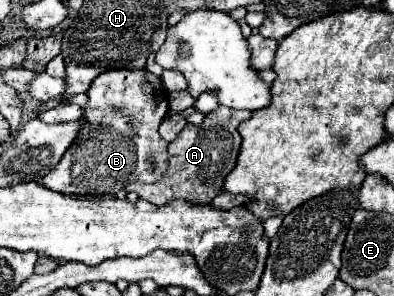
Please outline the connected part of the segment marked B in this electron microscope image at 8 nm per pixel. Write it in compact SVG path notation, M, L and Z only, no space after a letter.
M146 68L134 72L134 70L110 70L102 72L102 76L94 78L94 84L90 84L88 92L88 104L82 108L82 132L78 132L78 140L64 152L62 160L54 170L50 170L42 178L42 186L62 192L62 194L116 194L130 182L156 182L164 176L168 168L168 152L166 146L168 142L158 134L158 128L168 112L168 92L162 88L162 80L154 74L150 74Z

